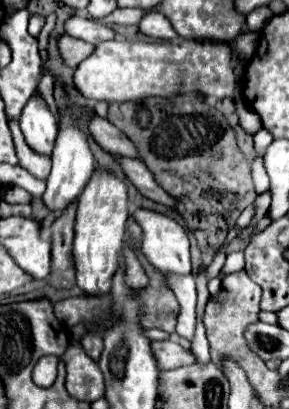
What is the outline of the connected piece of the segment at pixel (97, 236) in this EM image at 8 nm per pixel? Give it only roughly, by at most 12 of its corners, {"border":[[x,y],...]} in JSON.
{"border":[[96,169],[78,197],[76,283],[108,293],[124,249],[126,179]]}

